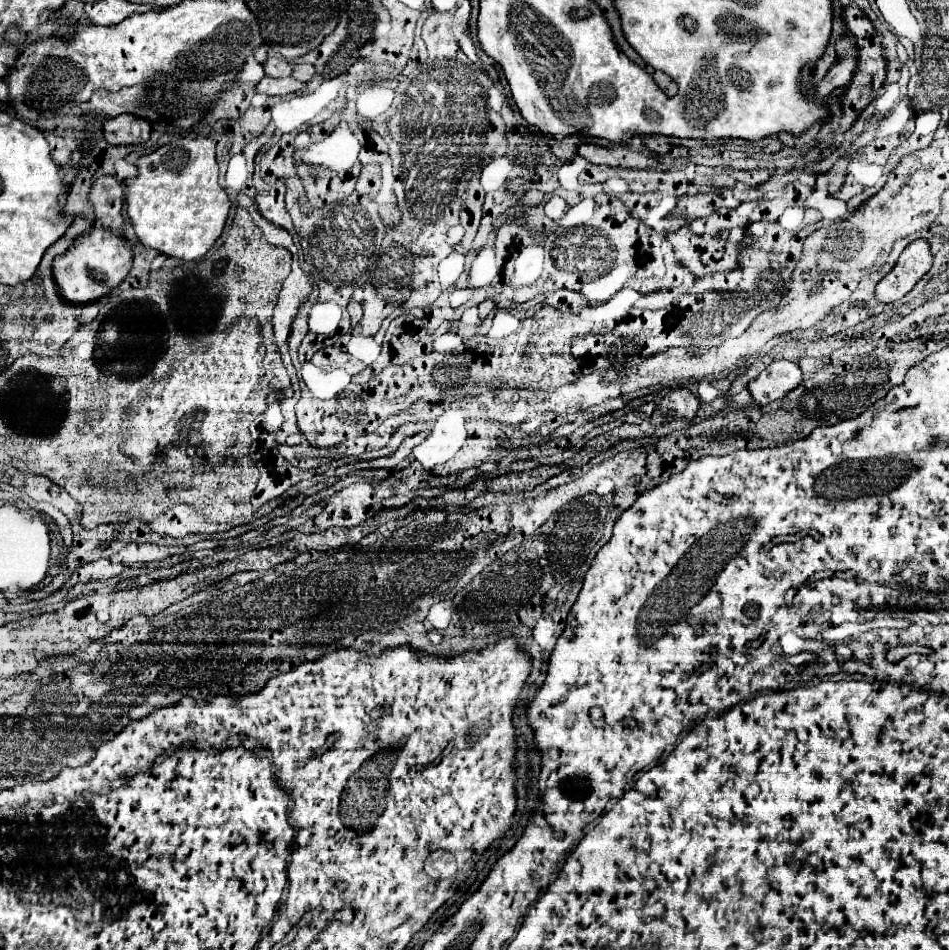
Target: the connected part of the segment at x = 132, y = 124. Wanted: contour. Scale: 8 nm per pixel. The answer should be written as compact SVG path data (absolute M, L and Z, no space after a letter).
M119 114L115 118L105 118L103 130L109 144L141 144L149 138L151 124L135 114Z

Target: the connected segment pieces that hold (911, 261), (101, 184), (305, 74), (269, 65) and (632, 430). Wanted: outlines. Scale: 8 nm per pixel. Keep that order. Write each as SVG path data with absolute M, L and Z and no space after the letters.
M913 240L903 254L899 256L897 264L889 274L883 276L883 280L877 284L877 300L879 302L893 302L903 298L921 278L925 272L929 272L933 264L933 254L929 240Z
M107 174L97 178L91 186L89 202L93 204L97 224L115 232L123 230L123 182L117 176Z
M293 64L293 74L291 76L295 80L309 82L313 78L313 66L311 64Z
M269 58L265 64L265 74L273 76L273 78L283 78L291 74L291 64L285 58Z
M623 424L623 426L615 428L615 432L619 434L619 438L639 438L639 436L645 436L645 432L641 432L635 424Z

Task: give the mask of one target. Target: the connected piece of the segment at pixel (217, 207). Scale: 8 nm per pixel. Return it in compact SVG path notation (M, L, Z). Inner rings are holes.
M205 136L173 140L171 144L159 146L151 154L139 156L135 160L135 166L139 170L139 174L125 184L127 186L125 202L127 202L127 214L131 218L131 224L137 232L139 242L143 246L153 248L171 258L179 258L179 260L201 258L221 236L221 230L223 230L223 224L225 224L227 212L229 212L229 198L217 182L219 168L215 162L213 140L209 140Z

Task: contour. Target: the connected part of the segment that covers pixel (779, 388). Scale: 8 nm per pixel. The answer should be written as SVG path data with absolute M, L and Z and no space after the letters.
M773 360L755 380L749 382L753 400L761 406L783 398L789 390L803 382L801 368L793 360Z

